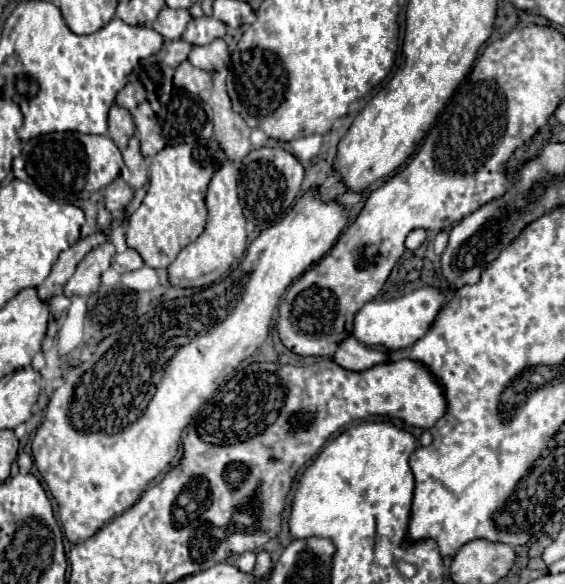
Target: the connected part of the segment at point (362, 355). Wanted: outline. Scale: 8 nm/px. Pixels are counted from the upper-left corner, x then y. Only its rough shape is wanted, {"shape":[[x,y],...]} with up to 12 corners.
{"shape":[[348,336],[334,362],[350,372],[368,370],[388,354],[366,348]]}

